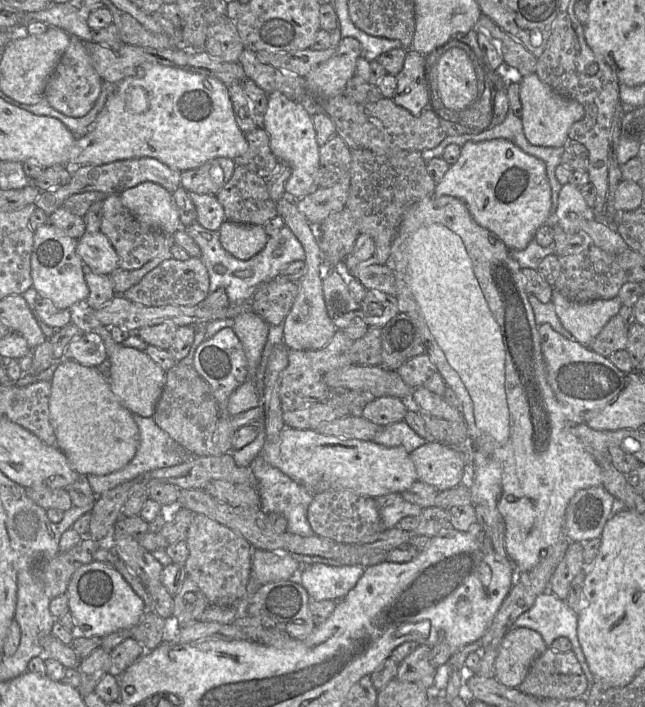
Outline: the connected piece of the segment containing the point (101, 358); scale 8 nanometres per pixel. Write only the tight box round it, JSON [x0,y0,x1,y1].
[63,332,108,367]

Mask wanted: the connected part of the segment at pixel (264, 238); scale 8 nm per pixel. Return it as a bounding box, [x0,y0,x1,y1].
[218,220,269,260]

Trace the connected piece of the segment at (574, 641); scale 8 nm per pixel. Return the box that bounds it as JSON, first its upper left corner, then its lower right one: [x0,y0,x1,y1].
[512,589,595,686]

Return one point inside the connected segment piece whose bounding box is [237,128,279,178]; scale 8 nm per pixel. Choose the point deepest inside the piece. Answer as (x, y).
(259, 158)

